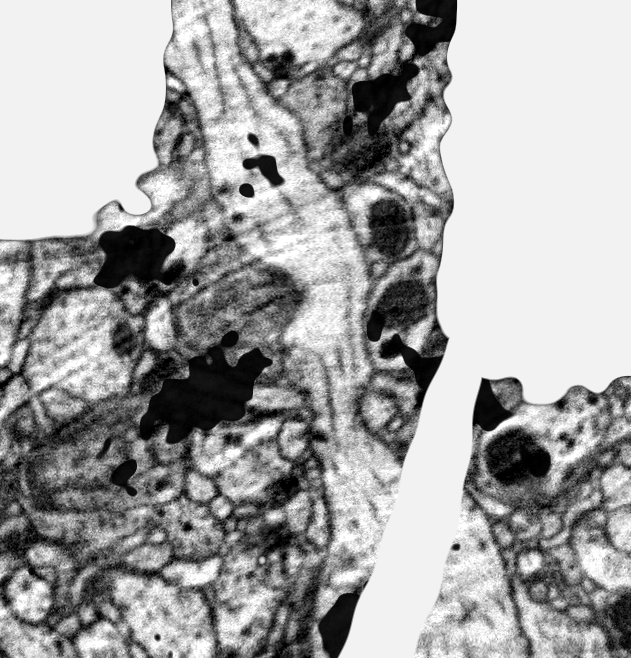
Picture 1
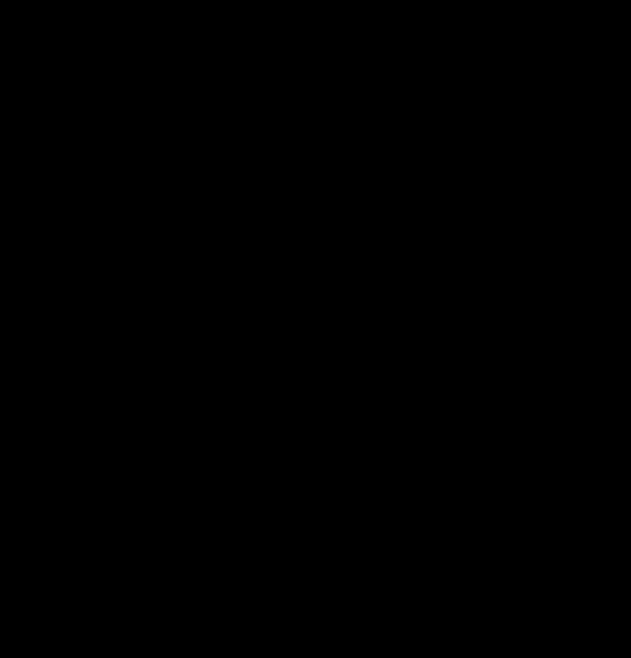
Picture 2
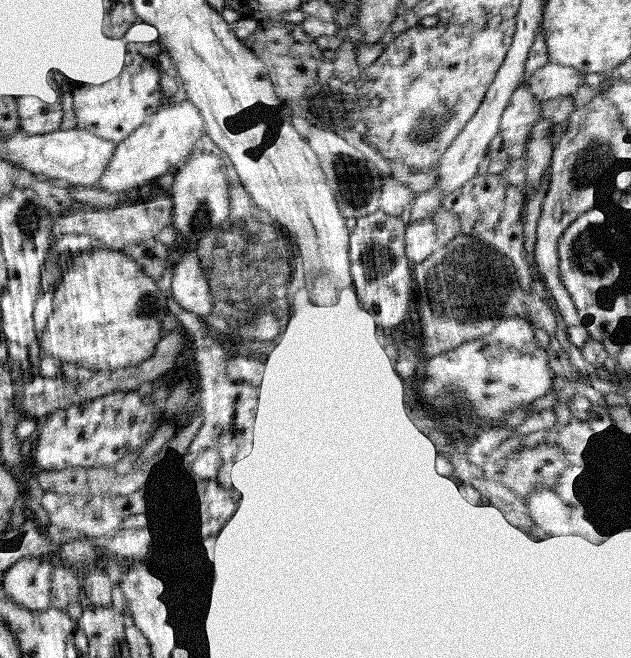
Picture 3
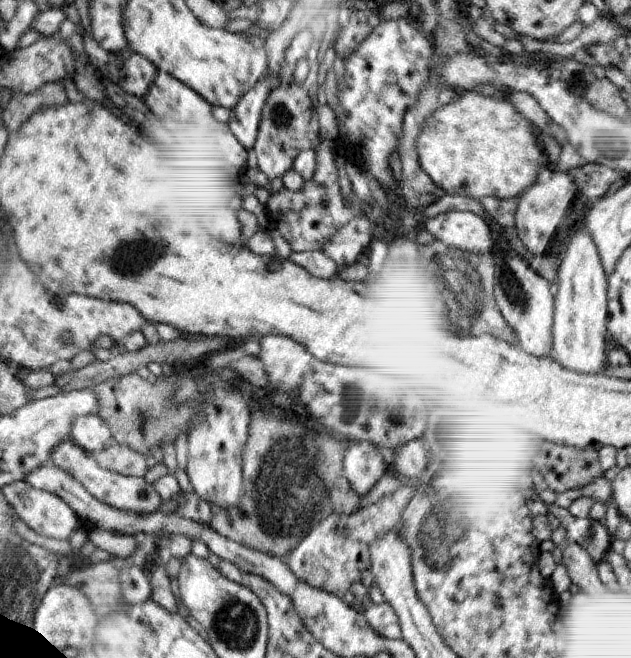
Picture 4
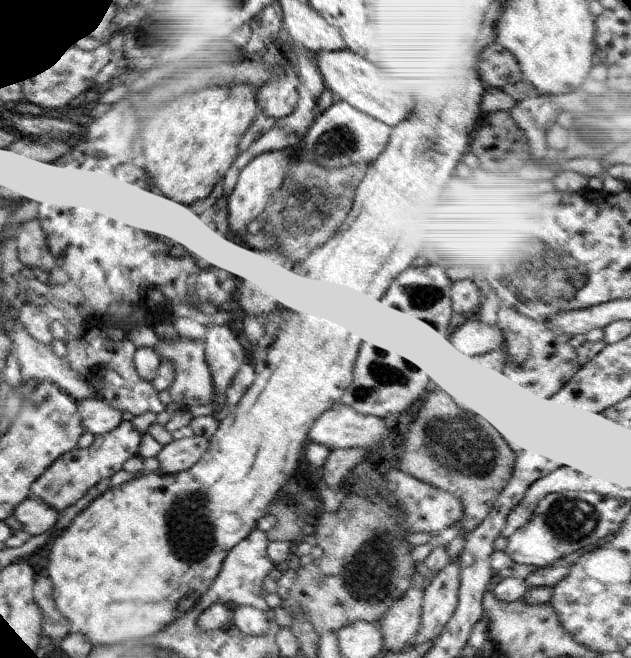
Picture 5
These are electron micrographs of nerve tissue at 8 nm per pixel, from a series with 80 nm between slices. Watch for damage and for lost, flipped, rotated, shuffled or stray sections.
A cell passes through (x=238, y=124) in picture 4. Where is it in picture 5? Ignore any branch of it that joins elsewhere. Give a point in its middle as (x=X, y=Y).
(x=98, y=417)

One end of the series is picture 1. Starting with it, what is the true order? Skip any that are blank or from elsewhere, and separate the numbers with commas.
1, 3, 4, 5

